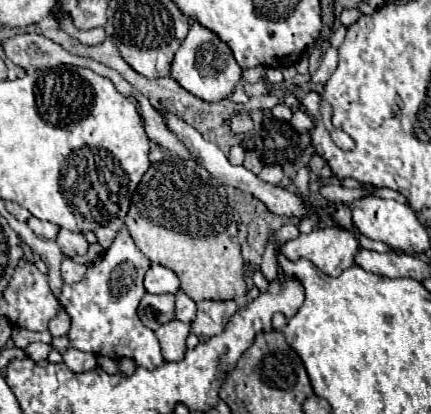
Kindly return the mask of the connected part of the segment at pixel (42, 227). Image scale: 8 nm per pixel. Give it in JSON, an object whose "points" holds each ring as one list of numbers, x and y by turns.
{"points":[[32,217,32,219,28,221,28,227,30,227,30,229,36,233,36,237,40,237,40,239,56,239,56,235,58,235,58,231,60,231,58,225,48,223,48,221,40,221,40,219,36,219,36,217]]}

